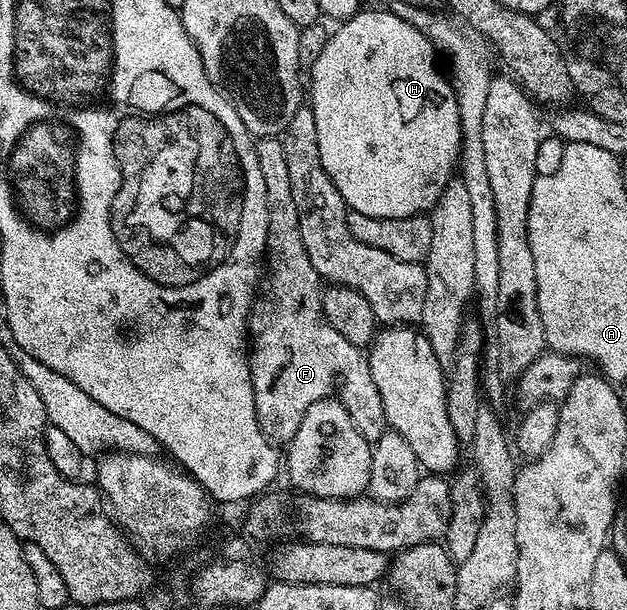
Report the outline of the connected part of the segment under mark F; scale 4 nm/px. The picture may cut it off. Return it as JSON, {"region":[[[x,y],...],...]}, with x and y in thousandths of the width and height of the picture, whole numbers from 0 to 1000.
{"region":[[[443,223],[411,226],[405,248],[415,262],[415,289],[421,289],[421,321],[427,328],[421,441],[415,449],[396,523],[396,548],[402,556],[396,567],[399,621],[415,708],[437,733],[455,734],[461,731],[472,702],[478,702],[478,689],[490,669],[512,652],[534,651],[552,670],[555,682],[561,682],[568,708],[574,708],[584,725],[595,728],[619,703],[612,656],[606,656],[606,636],[600,636],[600,623],[593,623],[589,585],[573,569],[555,564],[555,557],[549,557],[549,551],[542,551],[542,544],[523,531],[514,510],[517,462],[507,454],[504,439],[498,439],[498,426],[491,426],[491,407],[485,407],[485,387],[478,387],[478,348],[472,348],[472,326],[466,321],[466,300],[459,295],[459,269],[453,264],[450,228]]]}

